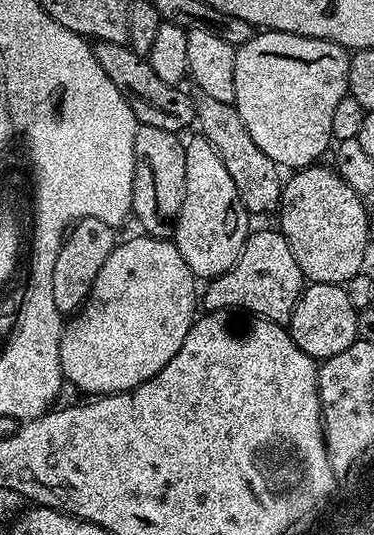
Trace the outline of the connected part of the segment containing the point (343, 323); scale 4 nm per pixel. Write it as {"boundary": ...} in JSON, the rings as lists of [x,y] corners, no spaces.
{"boundary":[[[310,283],[296,302],[296,308],[287,323],[287,329],[301,351],[307,352],[314,360],[322,362],[343,352],[358,339],[357,313],[342,285]]]}

